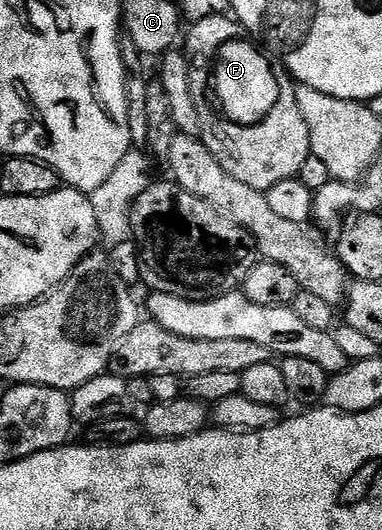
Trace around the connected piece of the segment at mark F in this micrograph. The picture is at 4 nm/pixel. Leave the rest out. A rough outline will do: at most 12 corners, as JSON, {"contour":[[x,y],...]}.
{"contour":[[254,38],[185,53],[201,99],[239,129],[279,109],[291,71]]}

